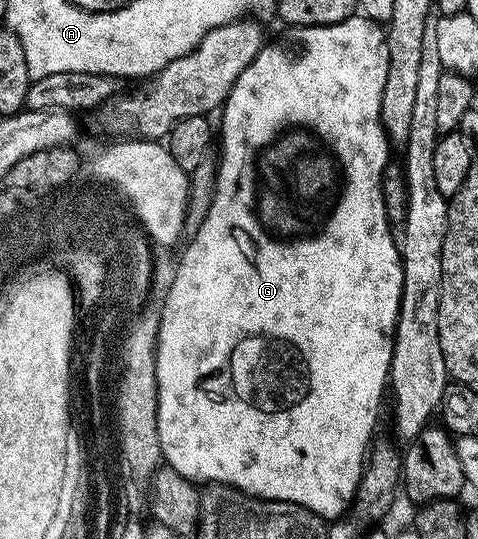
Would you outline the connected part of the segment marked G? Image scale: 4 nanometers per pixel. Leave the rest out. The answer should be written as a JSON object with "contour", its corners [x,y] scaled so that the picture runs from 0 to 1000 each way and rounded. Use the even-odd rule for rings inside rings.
{"contour":[[[732,33],[732,35],[726,35],[726,58],[684,58],[684,56],[680,56],[680,52],[678,52],[678,50],[600,50],[600,52],[598,52],[598,56],[594,56],[594,59],[596,59],[596,61],[594,61],[594,65],[592,65],[592,67],[588,67],[588,69],[586,69],[586,72],[584,72],[584,74],[579,74],[579,76],[577,76],[577,80],[575,80],[575,82],[571,82],[571,83],[569,83],[569,87],[567,87],[567,82],[565,82],[565,83],[552,83],[552,85],[550,85],[550,89],[546,89],[546,91],[544,91],[544,95],[542,95],[542,96],[540,96],[540,98],[538,98],[538,106],[536,106],[536,108],[533,108],[533,109],[531,109],[531,113],[529,113],[529,115],[525,115],[525,117],[523,117],[523,121],[521,121],[521,122],[517,122],[517,126],[515,126],[515,128],[510,128],[510,130],[508,130],[508,134],[506,134],[506,135],[504,135],[504,143],[502,143],[502,145],[500,145],[500,147],[498,147],[498,150],[496,150],[496,152],[492,152],[492,158],[490,158],[490,161],[487,161],[487,165],[485,165],[485,167],[483,167],[483,171],[479,171],[479,174],[477,174],[477,176],[475,176],[475,186],[471,186],[471,187],[469,187],[469,189],[467,189],[467,197],[464,197],[464,200],[462,200],[462,212],[467,212],[467,223],[462,223],[462,224],[460,224],[460,228],[454,228],[454,258],[456,258],[456,263],[458,263],[458,258],[460,258],[460,262],[462,262],[462,263],[467,263],[467,267],[462,267],[462,269],[460,269],[460,273],[458,273],[458,280],[460,280],[460,288],[454,288],[454,308],[456,308],[456,312],[458,312],[458,319],[456,319],[456,321],[454,321],[454,328],[452,328],[452,330],[450,330],[450,358],[448,358],[448,362],[444,362],[444,364],[441,364],[441,378],[439,378],[439,380],[437,380],[437,388],[435,388],[435,390],[433,390],[433,401],[431,401],[431,403],[429,403],[429,410],[427,410],[427,412],[425,412],[425,416],[423,416],[423,417],[418,417],[418,421],[416,421],[416,423],[412,423],[412,427],[408,427],[408,429],[406,429],[406,432],[404,432],[404,442],[402,442],[402,443],[408,443],[408,445],[404,445],[404,447],[402,447],[402,451],[400,451],[400,453],[395,453],[395,455],[393,455],[393,458],[391,458],[391,460],[387,460],[387,462],[385,462],[385,466],[383,466],[383,482],[379,482],[379,484],[377,484],[377,488],[374,488],[374,499],[372,499],[372,501],[370,501],[370,503],[368,503],[368,506],[366,506],[366,510],[364,510],[364,506],[362,506],[362,519],[360,519],[360,521],[358,521],[358,523],[356,523],[356,529],[354,529],[354,534],[356,534],[356,532],[358,532],[358,536],[356,536],[356,540],[354,540],[354,544],[351,544],[351,547],[349,547],[349,558],[347,558],[347,562],[345,562],[345,570],[343,570],[343,573],[341,573],[341,577],[339,577],[339,575],[337,575],[337,583],[335,583],[335,584],[333,584],[333,631],[331,631],[331,633],[328,633],[328,640],[326,640],[326,642],[324,642],[324,662],[326,662],[326,699],[328,699],[328,722],[331,722],[331,724],[333,724],[333,751],[331,751],[331,755],[328,755],[328,798],[331,798],[331,801],[333,801],[333,803],[335,803],[335,833],[337,833],[337,837],[339,837],[339,850],[341,850],[341,852],[343,852],[343,853],[345,853],[345,855],[347,855],[347,861],[349,861],[349,863],[351,863],[351,865],[354,865],[354,866],[356,866],[356,868],[358,868],[358,870],[360,870],[360,872],[364,872],[364,874],[368,874],[368,878],[370,878],[370,879],[377,879],[377,881],[379,881],[379,885],[383,885],[383,887],[387,887],[387,889],[393,889],[393,891],[397,891],[397,892],[406,892],[406,894],[408,894],[408,896],[410,896],[410,898],[416,898],[416,900],[473,900],[473,902],[477,902],[477,904],[498,904],[498,905],[500,905],[500,909],[504,909],[504,911],[510,911],[510,915],[513,915],[513,917],[517,917],[517,918],[529,918],[529,920],[533,920],[533,924],[538,924],[538,926],[577,926],[577,928],[579,928],[579,929],[596,929],[596,931],[598,931],[598,933],[619,933],[619,935],[621,935],[621,937],[630,937],[630,939],[632,939],[632,941],[636,941],[636,942],[638,942],[638,944],[646,944],[646,946],[649,946],[649,948],[653,948],[653,950],[655,950],[655,952],[663,952],[663,954],[665,954],[665,955],[669,955],[669,957],[672,957],[672,961],[676,961],[676,963],[678,963],[678,965],[680,965],[680,967],[701,967],[701,965],[692,965],[692,963],[701,963],[701,961],[705,961],[705,959],[707,959],[707,955],[709,955],[709,954],[713,954],[713,952],[715,952],[715,948],[718,948],[718,946],[722,946],[722,944],[724,944],[724,941],[726,941],[726,946],[728,946],[728,942],[732,942],[732,941],[734,941],[734,939],[736,939],[736,935],[741,935],[741,931],[743,931],[743,917],[745,917],[745,915],[747,915],[747,907],[749,907],[749,905],[751,905],[751,894],[753,894],[753,892],[755,892],[755,885],[757,885],[757,883],[759,883],[759,868],[762,868],[762,865],[764,865],[764,853],[766,853],[766,852],[768,852],[768,850],[770,850],[770,844],[772,844],[772,831],[774,831],[774,829],[776,829],[776,827],[778,827],[778,822],[780,822],[780,813],[778,813],[778,814],[776,814],[776,805],[780,805],[780,803],[782,803],[782,800],[785,800],[785,783],[789,783],[789,781],[791,781],[791,777],[793,777],[793,753],[797,753],[797,751],[799,751],[799,748],[801,748],[801,725],[803,725],[803,733],[805,733],[805,727],[808,727],[808,725],[810,725],[810,724],[812,724],[812,718],[814,718],[814,698],[816,698],[816,694],[818,694],[818,666],[820,666],[820,664],[822,664],[822,660],[824,660],[824,640],[826,640],[826,609],[828,609],[828,607],[831,607],[831,603],[833,603],[833,592],[835,592],[835,573],[837,573],[837,570],[839,570],[839,566],[841,566],[841,547],[843,547],[843,475],[841,475],[841,471],[839,471],[839,458],[837,458],[837,453],[835,453],[835,451],[833,451],[833,449],[831,449],[831,440],[828,440],[828,447],[826,447],[826,436],[824,436],[824,432],[822,432],[822,430],[826,430],[826,429],[824,429],[824,427],[822,427],[822,416],[820,416],[820,414],[818,414],[818,412],[816,412],[816,408],[814,408],[814,406],[812,406],[812,403],[810,403],[810,388],[808,388],[808,380],[805,380],[805,373],[803,373],[803,371],[801,371],[801,358],[799,358],[799,332],[801,332],[801,323],[803,323],[803,321],[805,321],[805,314],[808,314],[808,310],[810,310],[810,306],[812,306],[812,301],[814,301],[814,289],[810,289],[810,273],[812,273],[812,275],[814,275],[814,260],[812,260],[812,254],[810,254],[810,241],[808,241],[808,237],[803,237],[803,236],[801,236],[801,224],[799,224],[799,213],[797,213],[797,184],[799,184],[799,180],[801,180],[801,174],[799,174],[799,173],[795,173],[795,169],[793,169],[793,98],[805,98],[805,106],[814,106],[814,91],[812,91],[812,89],[810,89],[810,69],[808,69],[808,63],[805,63],[805,58],[803,58],[803,52],[801,52],[801,50],[799,50],[799,48],[793,48],[793,52],[791,52],[791,54],[789,54],[789,56],[785,56],[785,58],[776,58],[776,54],[772,54],[772,58],[759,58],[759,35],[757,35],[757,37],[755,37],[755,39],[753,39],[753,43],[743,43],[743,41],[738,41],[738,37],[736,37],[736,35],[734,35],[734,33]]]}

